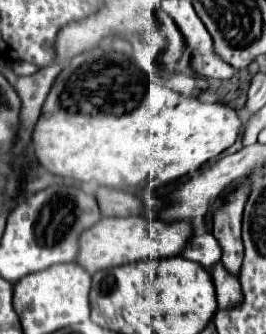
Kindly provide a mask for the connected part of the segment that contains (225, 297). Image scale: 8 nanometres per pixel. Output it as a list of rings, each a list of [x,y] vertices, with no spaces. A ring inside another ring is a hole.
[[[220,261],[216,265],[212,265],[210,269],[212,273],[212,281],[214,281],[214,289],[218,291],[216,301],[218,301],[218,309],[228,309],[234,303],[242,301],[242,291],[240,291],[240,283],[238,277],[232,277],[230,273],[224,271],[224,267],[220,265]]]

